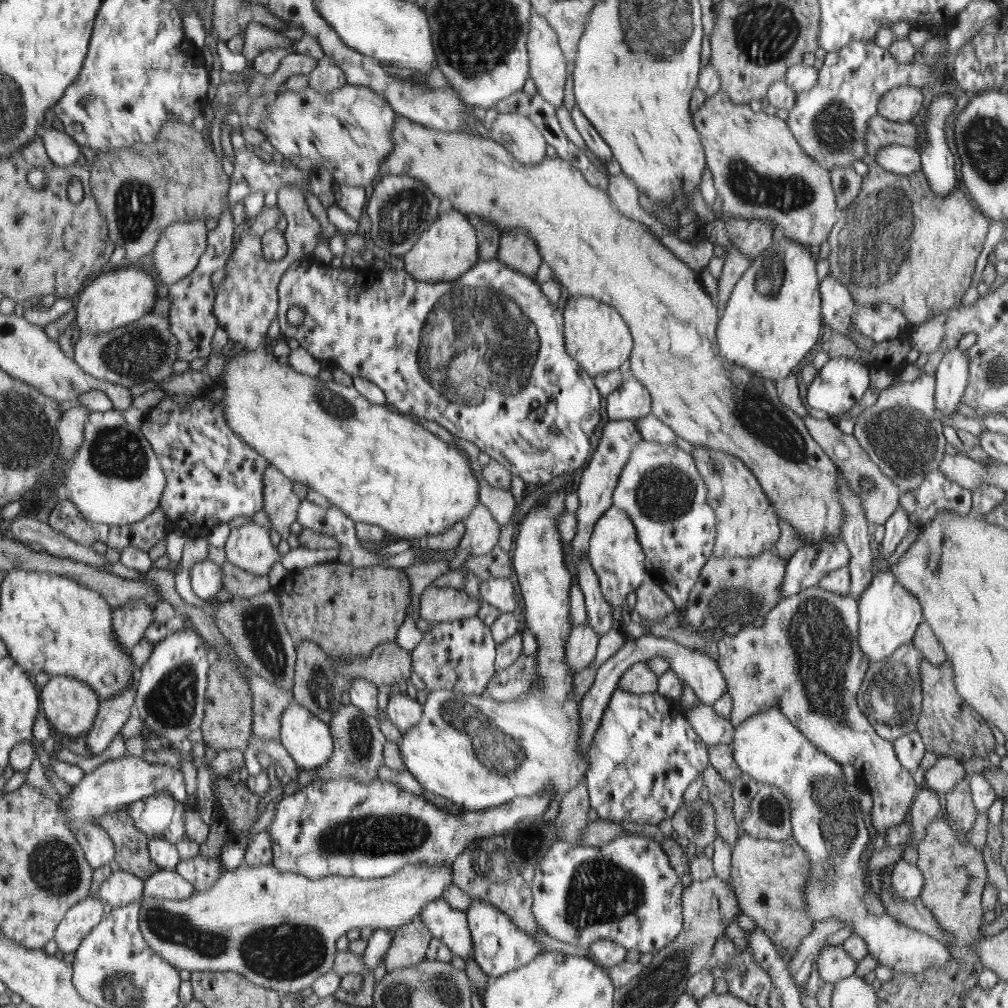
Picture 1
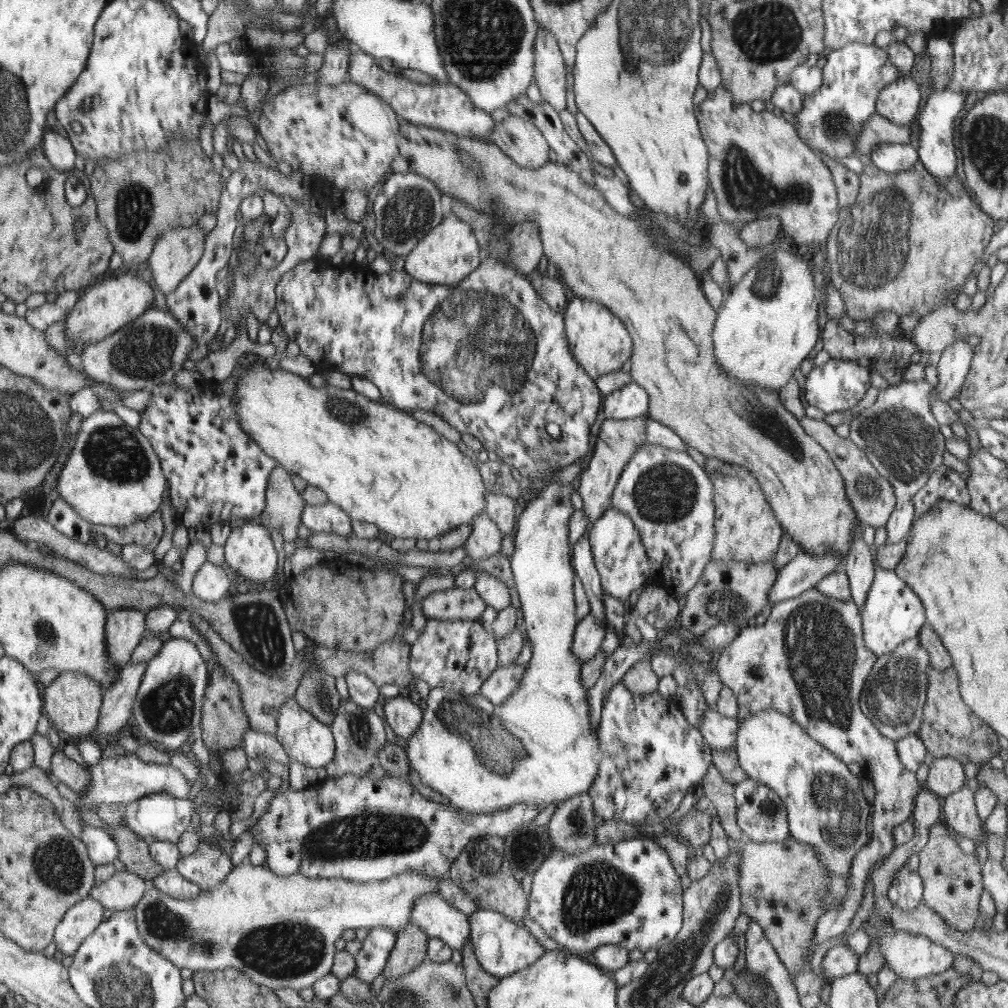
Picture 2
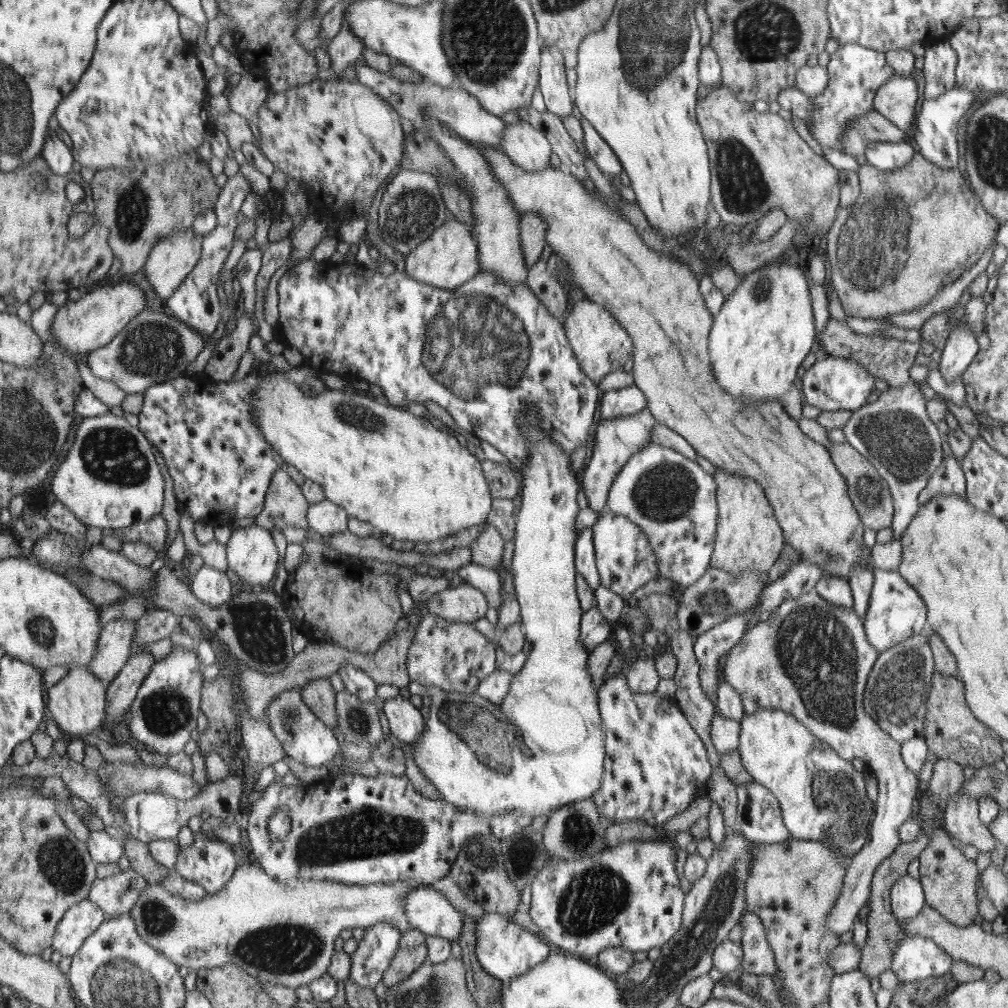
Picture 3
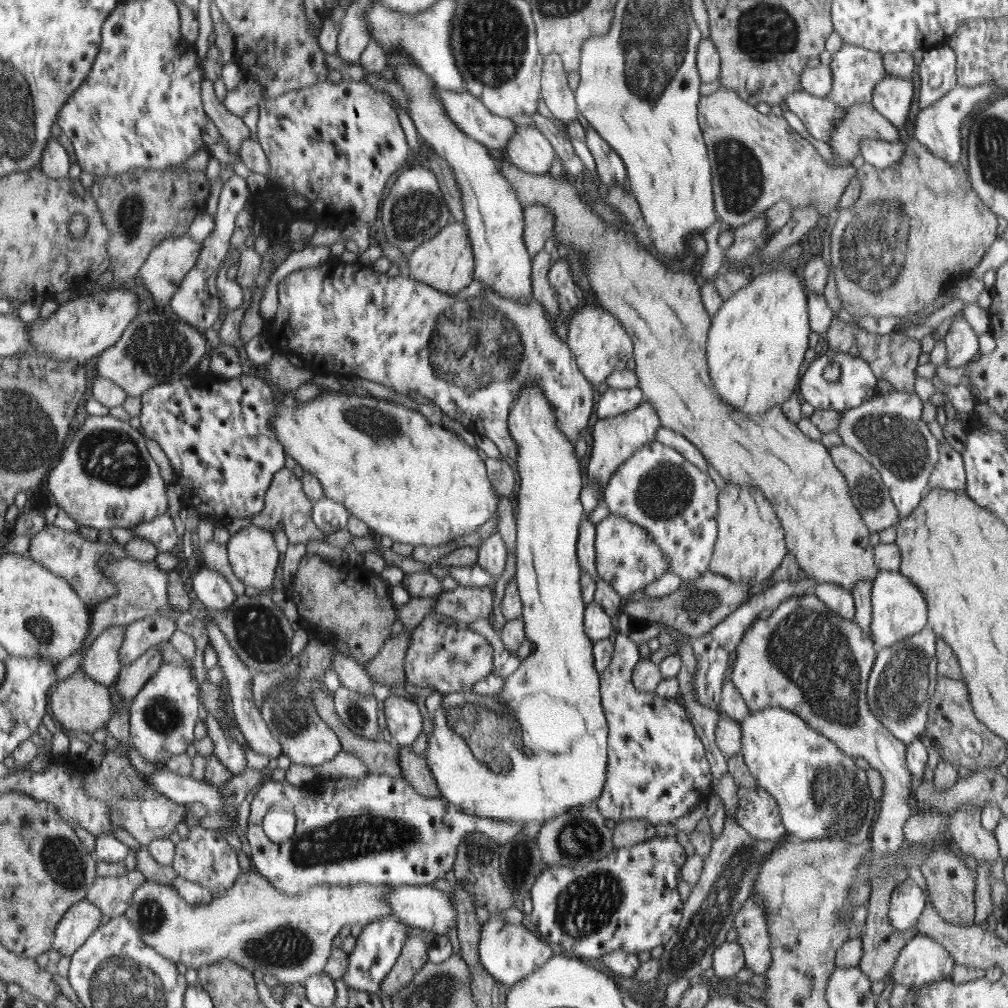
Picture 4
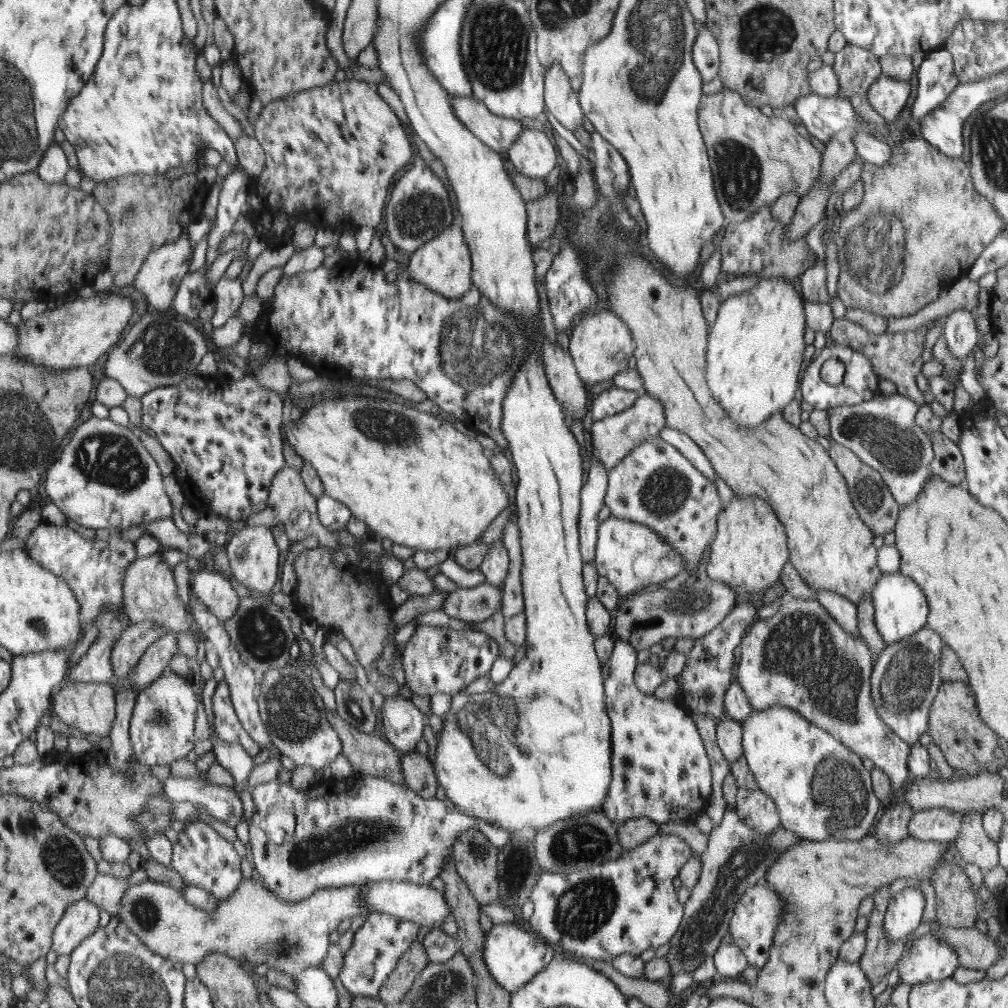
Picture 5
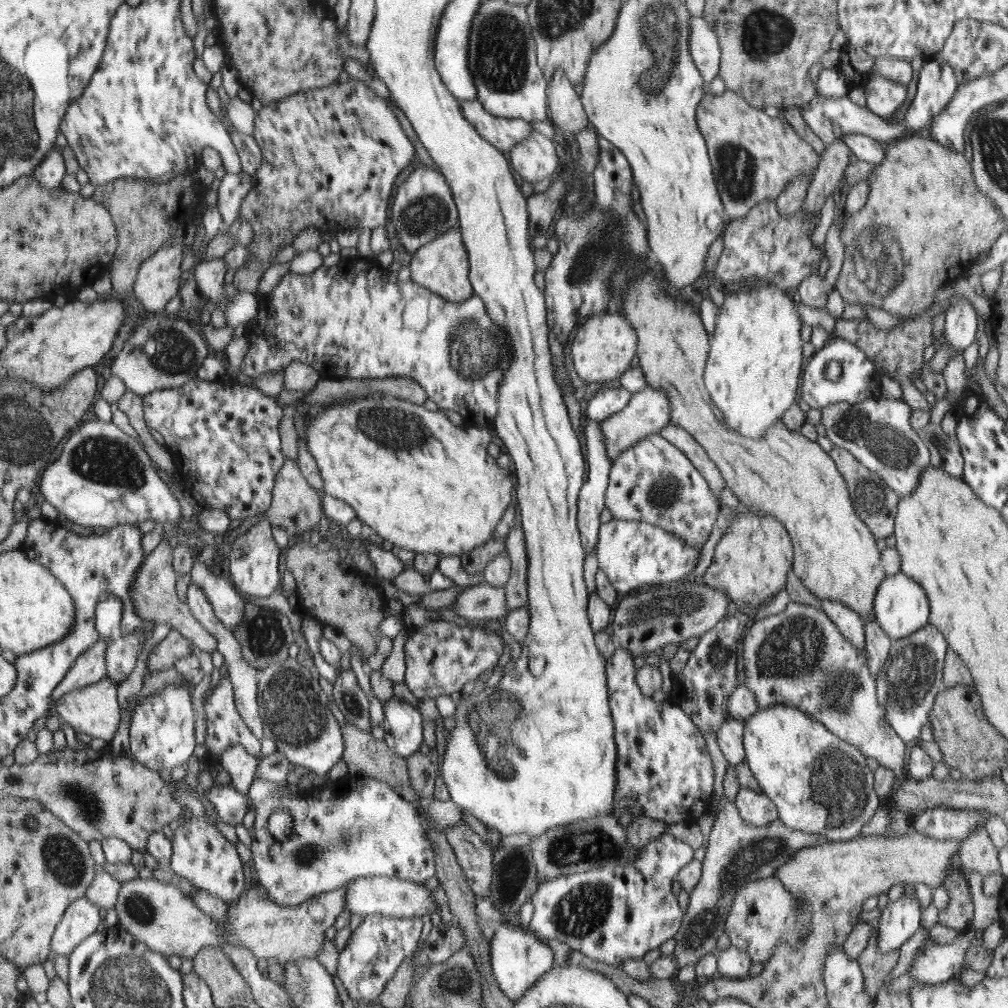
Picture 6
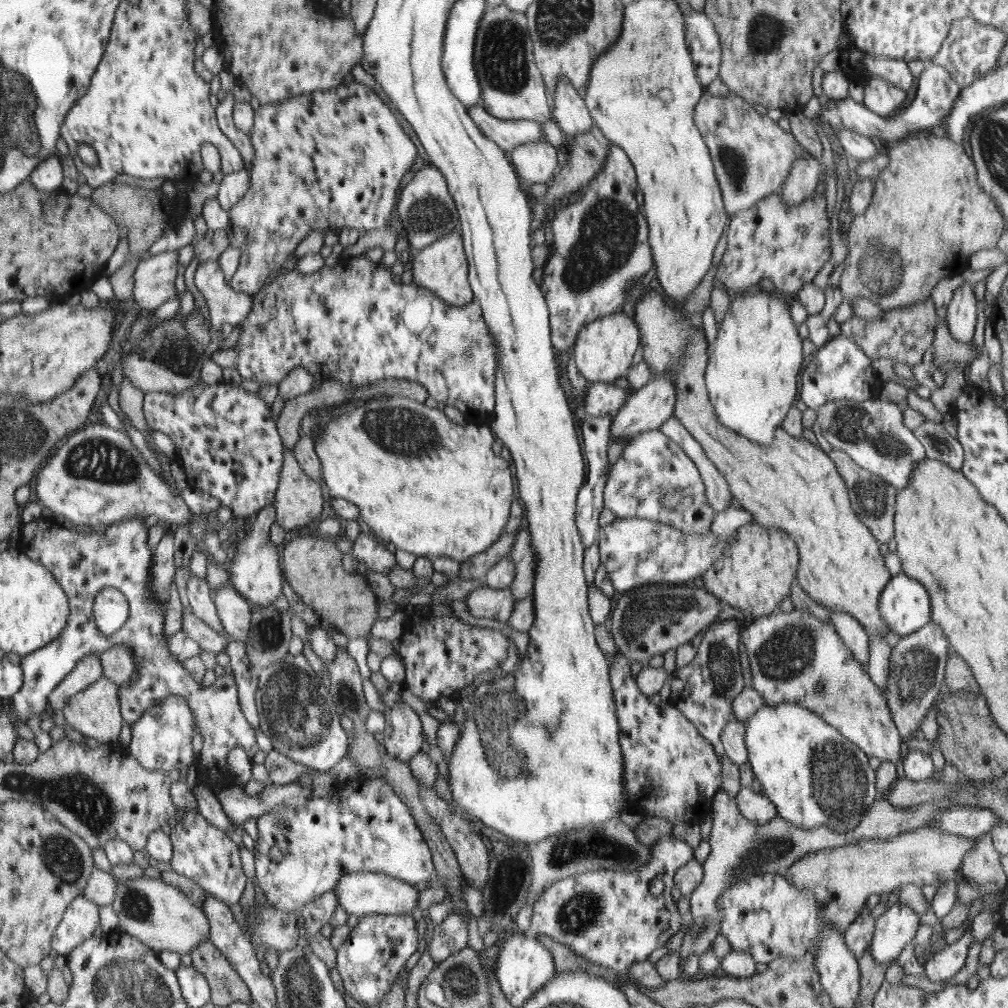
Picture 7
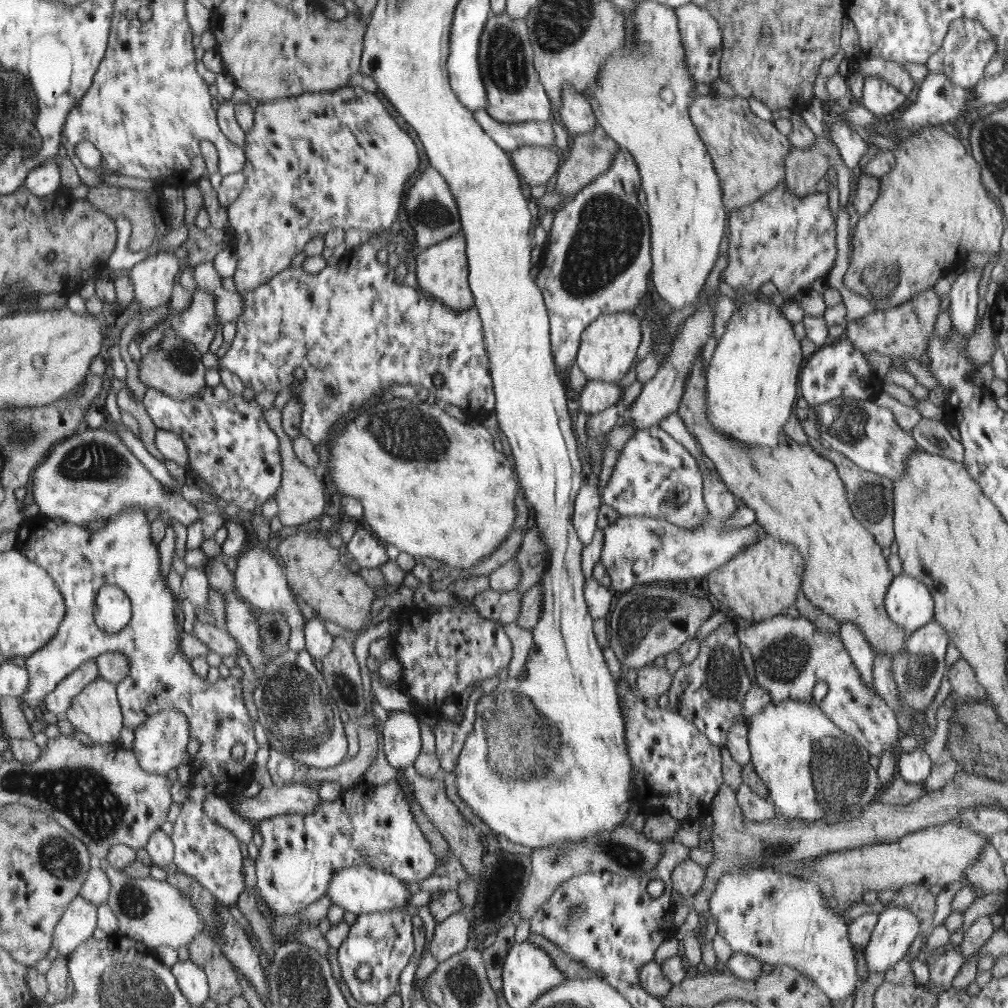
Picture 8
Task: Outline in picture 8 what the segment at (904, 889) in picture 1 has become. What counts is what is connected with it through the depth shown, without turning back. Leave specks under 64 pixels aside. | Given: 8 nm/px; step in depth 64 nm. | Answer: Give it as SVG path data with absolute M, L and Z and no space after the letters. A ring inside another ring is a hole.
M891 904L879 910L871 940L864 950L868 971L884 975L905 957L919 929L918 916L903 906Z

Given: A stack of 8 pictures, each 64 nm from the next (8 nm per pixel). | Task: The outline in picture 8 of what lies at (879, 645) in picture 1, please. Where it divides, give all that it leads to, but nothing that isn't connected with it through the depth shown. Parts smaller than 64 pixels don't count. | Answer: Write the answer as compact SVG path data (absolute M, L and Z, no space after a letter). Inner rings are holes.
M907 574L892 579L884 598L890 620L911 633L934 619L934 602L928 587Z

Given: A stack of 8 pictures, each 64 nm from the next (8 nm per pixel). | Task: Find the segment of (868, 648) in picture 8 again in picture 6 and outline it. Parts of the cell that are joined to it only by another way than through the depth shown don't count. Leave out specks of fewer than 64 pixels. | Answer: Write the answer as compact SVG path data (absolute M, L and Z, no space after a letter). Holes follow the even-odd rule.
M821 600L821 610L854 647L858 647L860 651L865 650L866 636L864 636L864 622L860 615L853 612L852 608L832 600Z

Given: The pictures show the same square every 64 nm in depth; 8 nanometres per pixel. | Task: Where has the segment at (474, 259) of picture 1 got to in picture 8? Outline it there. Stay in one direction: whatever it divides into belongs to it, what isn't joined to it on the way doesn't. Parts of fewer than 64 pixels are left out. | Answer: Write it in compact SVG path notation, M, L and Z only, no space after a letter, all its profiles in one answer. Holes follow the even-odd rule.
M463 233L444 239L418 253L416 277L422 289L438 299L448 308L463 311L475 306L475 295L470 287L470 266L467 264L467 241Z

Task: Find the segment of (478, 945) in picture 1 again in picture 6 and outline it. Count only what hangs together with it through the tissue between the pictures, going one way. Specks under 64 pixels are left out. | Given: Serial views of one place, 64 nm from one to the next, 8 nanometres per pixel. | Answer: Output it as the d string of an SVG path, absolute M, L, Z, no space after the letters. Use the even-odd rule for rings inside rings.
M502 924L498 930L494 930L494 937L489 944L489 962L495 982L513 1003L526 995L553 967L554 950L543 939L522 927Z

